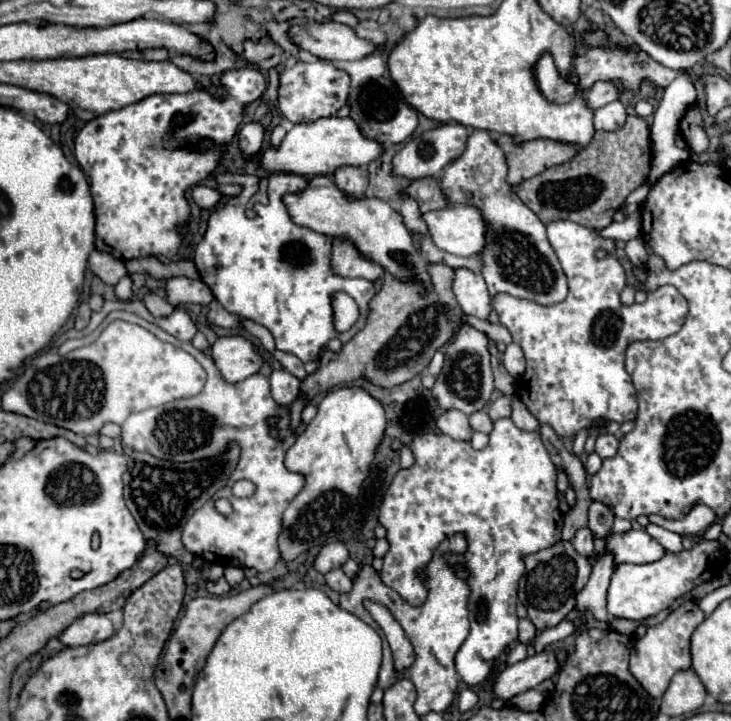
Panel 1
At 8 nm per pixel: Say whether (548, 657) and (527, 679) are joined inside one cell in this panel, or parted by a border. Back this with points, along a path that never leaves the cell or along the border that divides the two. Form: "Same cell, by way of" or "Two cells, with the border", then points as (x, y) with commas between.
Same cell, by way of (525, 674)

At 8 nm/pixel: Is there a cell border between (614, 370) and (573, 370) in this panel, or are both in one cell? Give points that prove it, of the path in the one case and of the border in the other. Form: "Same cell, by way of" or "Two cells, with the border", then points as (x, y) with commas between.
Same cell, by way of (593, 372)

